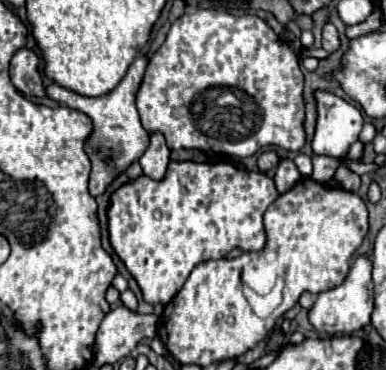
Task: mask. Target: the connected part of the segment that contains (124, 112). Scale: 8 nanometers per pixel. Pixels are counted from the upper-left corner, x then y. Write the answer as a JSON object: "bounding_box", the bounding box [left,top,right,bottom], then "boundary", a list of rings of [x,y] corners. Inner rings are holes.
{"bounding_box":[46,56,150,196],"boundary":[[[138,56],[126,76],[122,78],[122,82],[106,96],[98,96],[98,98],[88,98],[88,96],[80,96],[72,90],[66,90],[58,84],[50,84],[46,86],[46,96],[68,106],[68,108],[74,108],[78,112],[84,112],[90,116],[92,120],[92,134],[86,138],[84,142],[84,152],[86,156],[90,158],[90,164],[92,164],[92,170],[90,170],[90,194],[92,196],[100,196],[108,190],[108,186],[122,174],[126,172],[142,154],[144,150],[148,148],[150,144],[150,134],[142,128],[140,124],[140,116],[138,116],[138,110],[136,110],[136,90],[142,82],[142,74],[146,70],[146,64],[148,64],[148,58],[146,56]]]}

